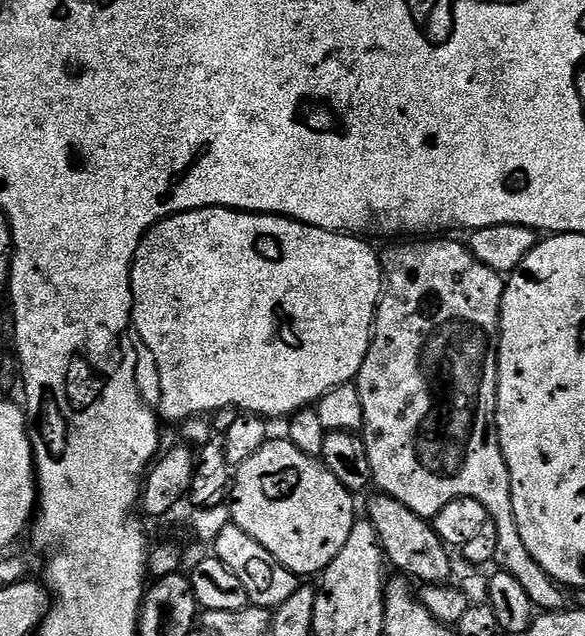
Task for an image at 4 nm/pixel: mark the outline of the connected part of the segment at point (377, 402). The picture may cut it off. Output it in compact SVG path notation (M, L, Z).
M437 236L432 240L406 242L409 242L406 246L393 246L386 254L380 255L381 269L385 271L385 288L381 295L381 302L377 305L373 340L369 343L369 351L363 360L363 368L357 373L355 379L359 400L363 400L363 418L365 420L363 437L367 444L367 457L371 459L371 472L376 489L380 493L389 494L395 500L407 504L411 512L415 512L420 518L426 520L432 520L443 508L443 504L451 504L453 498L479 500L487 508L489 517L497 529L496 565L501 565L498 567L504 573L515 576L515 580L523 584L527 596L531 596L534 607L538 611L558 614L561 610L566 609L566 591L554 582L553 577L538 564L535 556L527 552L527 544L523 544L523 536L519 536L519 524L515 520L515 508L511 500L511 480L507 460L501 451L501 442L497 439L497 349L501 343L501 301L506 279L480 262L464 241L452 242L449 236Z

